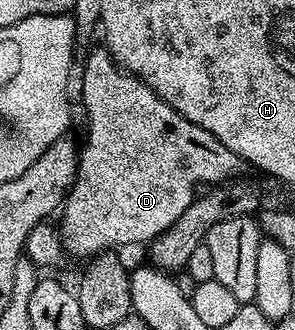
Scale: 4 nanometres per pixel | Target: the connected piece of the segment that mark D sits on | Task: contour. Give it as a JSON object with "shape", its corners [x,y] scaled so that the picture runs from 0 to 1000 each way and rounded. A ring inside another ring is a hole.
{"shape":[[[336,148],[319,155],[285,188],[285,239],[271,248],[271,285],[285,294],[285,333],[298,342],[298,409],[285,418],[285,442],[278,430],[264,455],[271,500],[258,509],[258,552],[244,573],[231,579],[231,594],[217,603],[214,627],[197,648],[197,658],[203,658],[203,673],[197,670],[203,736],[217,742],[220,761],[241,779],[247,770],[258,782],[288,779],[285,785],[342,764],[390,761],[397,755],[390,745],[420,745],[431,733],[512,736],[519,721],[536,718],[549,703],[563,703],[563,691],[576,691],[576,679],[590,679],[590,667],[603,667],[603,655],[617,655],[617,642],[631,642],[631,630],[651,615],[651,603],[668,597],[671,573],[664,576],[664,561],[675,552],[719,552],[705,558],[769,555],[810,530],[800,524],[810,521],[814,503],[820,506],[820,482],[793,461],[780,461],[780,448],[766,448],[766,436],[753,436],[753,424],[712,412],[712,400],[698,400],[698,388],[631,364],[631,352],[617,352],[590,324],[563,315],[563,303],[536,294],[485,242],[464,236],[458,224],[437,224],[420,203],[393,191],[363,148]]]}

